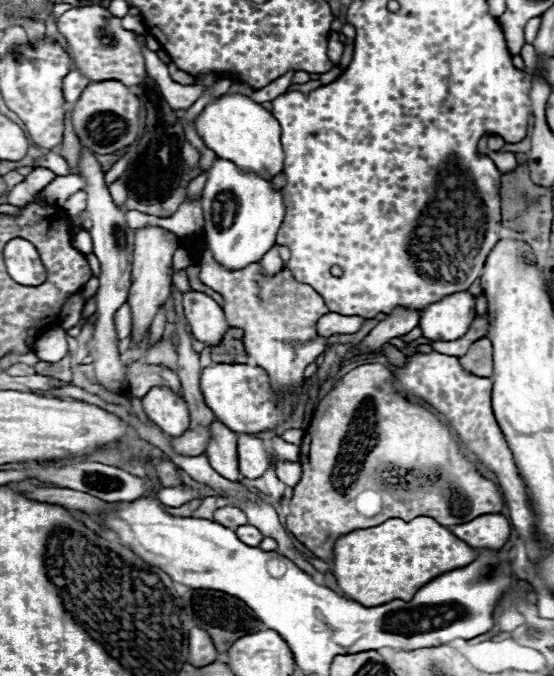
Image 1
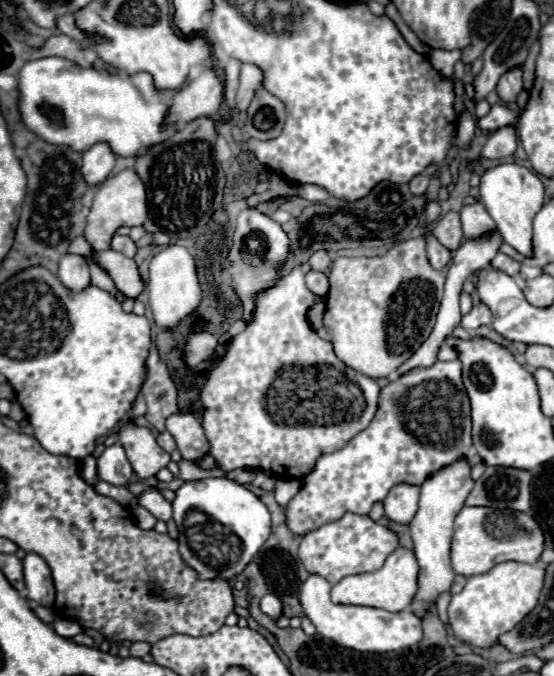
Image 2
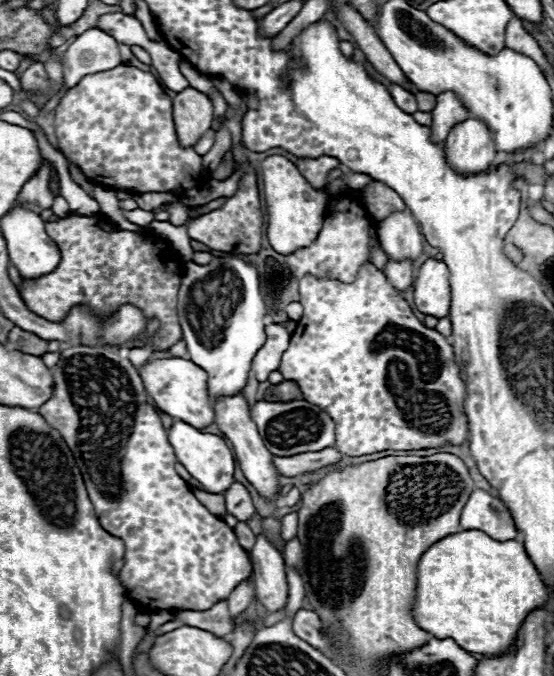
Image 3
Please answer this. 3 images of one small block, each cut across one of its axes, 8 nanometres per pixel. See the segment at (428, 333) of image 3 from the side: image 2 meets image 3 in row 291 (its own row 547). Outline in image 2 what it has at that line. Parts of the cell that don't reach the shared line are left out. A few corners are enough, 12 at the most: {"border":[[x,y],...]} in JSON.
{"border":[[346,512],[304,536],[310,574],[336,584],[378,570],[398,538]]}

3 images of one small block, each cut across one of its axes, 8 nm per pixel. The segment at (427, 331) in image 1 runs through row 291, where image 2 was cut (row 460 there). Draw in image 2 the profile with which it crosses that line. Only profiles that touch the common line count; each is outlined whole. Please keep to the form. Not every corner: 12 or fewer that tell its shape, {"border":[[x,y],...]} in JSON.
{"border":[[460,460],[420,488],[410,522],[424,618],[450,592],[454,518],[474,482]]}

